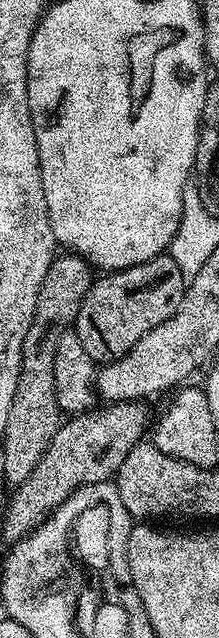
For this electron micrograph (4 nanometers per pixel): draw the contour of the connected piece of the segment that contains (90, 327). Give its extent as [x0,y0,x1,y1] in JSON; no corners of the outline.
[73,253,188,364]

